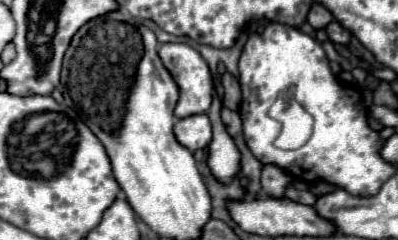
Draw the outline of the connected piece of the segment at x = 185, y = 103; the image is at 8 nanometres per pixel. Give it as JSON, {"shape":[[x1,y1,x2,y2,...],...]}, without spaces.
{"shape":[[164,43,164,45,160,45,158,55,180,89,180,99,174,109,174,115,178,119,184,119,184,117,208,113,210,103,212,103,212,75,210,75,208,63,202,59,202,55,186,43]]}

